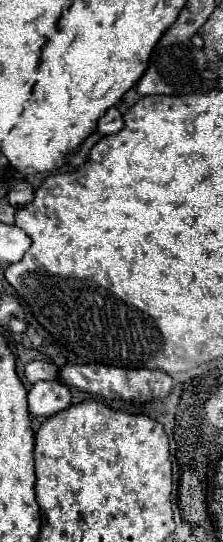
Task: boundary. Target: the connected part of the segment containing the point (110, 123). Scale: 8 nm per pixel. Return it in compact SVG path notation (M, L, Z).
M112 106L100 120L98 120L98 132L102 136L108 136L108 134L116 134L124 128L124 120L122 120L122 114L116 106Z

